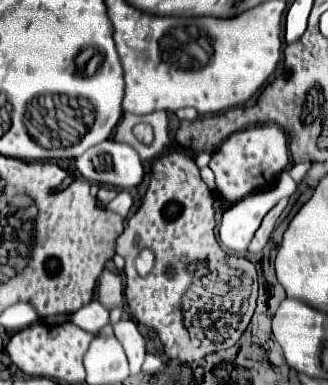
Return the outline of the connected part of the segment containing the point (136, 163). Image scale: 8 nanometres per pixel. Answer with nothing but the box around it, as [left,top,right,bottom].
[74,139,144,189]

